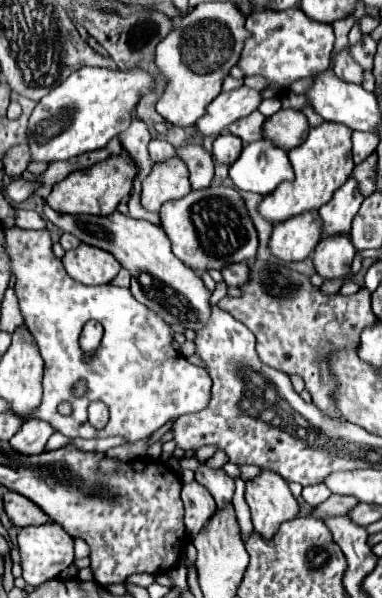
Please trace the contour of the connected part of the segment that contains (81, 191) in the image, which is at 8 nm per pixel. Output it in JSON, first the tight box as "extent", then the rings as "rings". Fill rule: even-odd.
{"extent":[46,154,136,216],"rings":[[[120,154],[118,158],[112,156],[106,162],[94,164],[86,170],[76,170],[70,176],[66,176],[62,182],[54,184],[52,192],[46,198],[46,204],[60,214],[64,212],[64,214],[106,216],[106,214],[112,214],[120,204],[120,200],[124,200],[130,194],[134,176],[136,176],[136,168],[128,154]]]}

